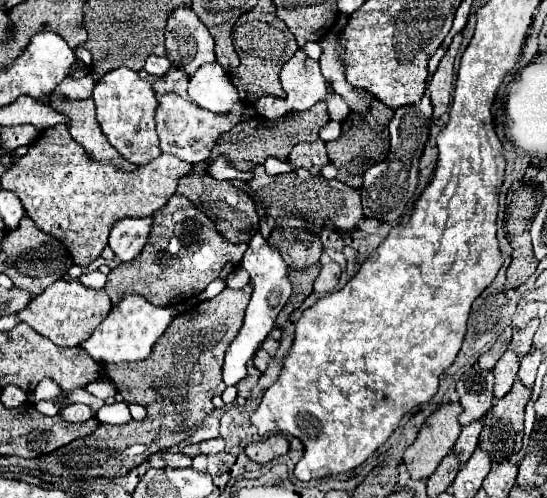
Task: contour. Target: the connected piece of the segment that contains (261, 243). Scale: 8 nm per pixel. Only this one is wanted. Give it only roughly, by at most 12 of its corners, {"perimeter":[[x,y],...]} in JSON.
{"perimeter":[[261,234],[241,266],[253,296],[225,352],[223,382],[245,378],[247,362],[291,296],[289,266]]}

